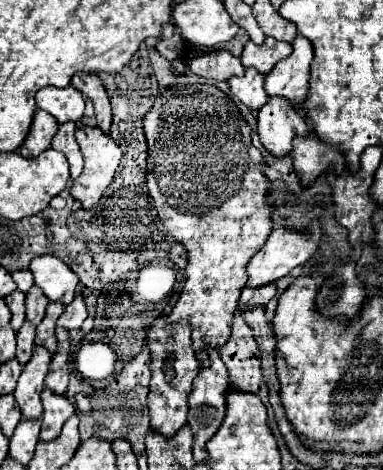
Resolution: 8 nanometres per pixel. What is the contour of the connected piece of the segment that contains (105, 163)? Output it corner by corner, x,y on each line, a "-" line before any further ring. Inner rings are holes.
79,128
75,132
75,138
85,158
85,168
69,192
83,204
85,210
91,210
99,204
99,198
111,184
113,174
119,166
121,150
115,140
103,134
99,128

